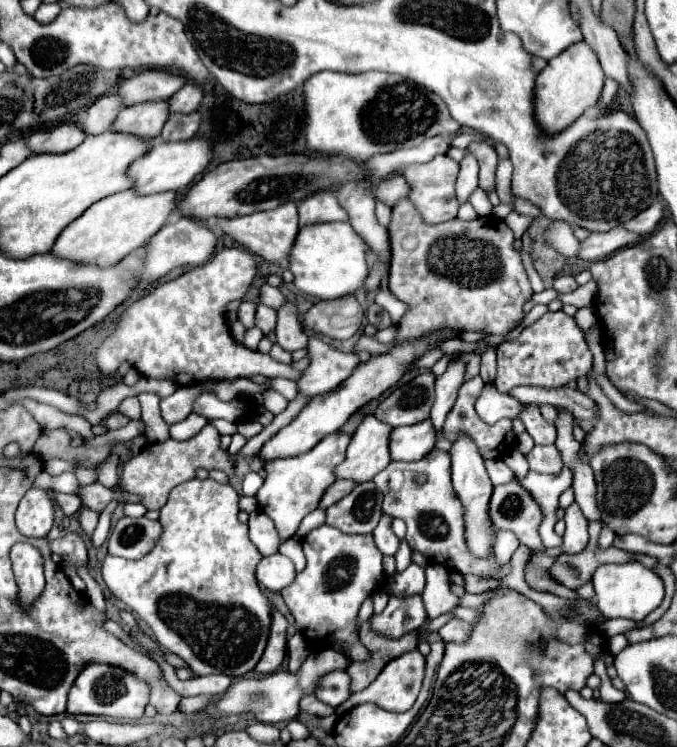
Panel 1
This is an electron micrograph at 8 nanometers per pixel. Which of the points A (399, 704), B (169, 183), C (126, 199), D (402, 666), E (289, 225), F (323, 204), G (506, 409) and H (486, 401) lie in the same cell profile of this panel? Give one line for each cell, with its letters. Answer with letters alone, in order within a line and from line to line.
A D
B
C
E
F
G H

